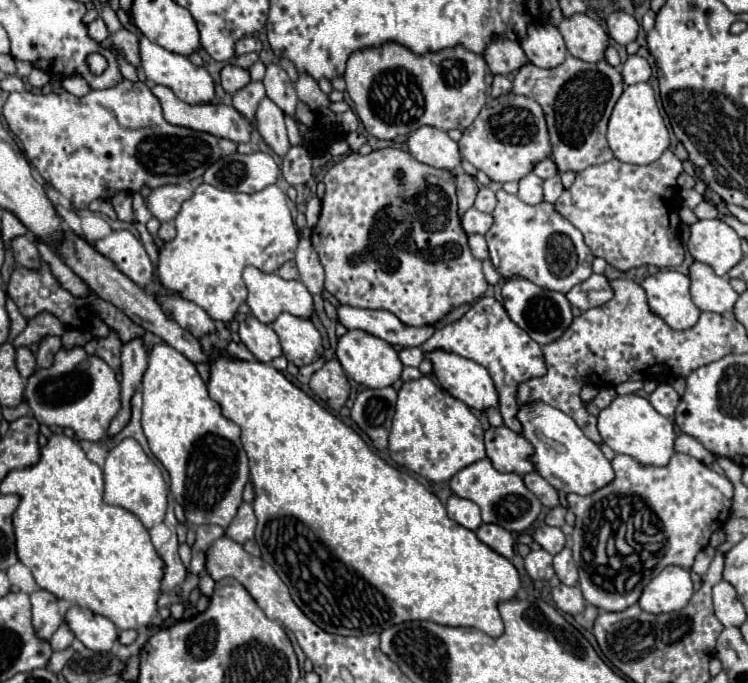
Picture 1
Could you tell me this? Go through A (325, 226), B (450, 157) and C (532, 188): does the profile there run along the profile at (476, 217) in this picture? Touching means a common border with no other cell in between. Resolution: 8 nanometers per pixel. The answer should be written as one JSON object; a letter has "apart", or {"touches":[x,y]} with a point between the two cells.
{"A":{"touches":[462,227]},"B":"apart","C":"apart"}

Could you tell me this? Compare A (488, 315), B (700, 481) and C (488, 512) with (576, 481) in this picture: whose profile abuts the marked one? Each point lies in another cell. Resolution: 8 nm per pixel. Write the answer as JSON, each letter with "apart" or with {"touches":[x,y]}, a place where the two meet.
{"A":{"touches":[519,420]},"B":{"touches":[596,489]},"C":"apart"}

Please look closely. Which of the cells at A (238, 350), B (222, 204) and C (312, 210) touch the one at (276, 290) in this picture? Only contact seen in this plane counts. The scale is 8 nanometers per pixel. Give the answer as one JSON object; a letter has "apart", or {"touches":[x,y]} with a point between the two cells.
{"A":"apart","B":{"touches":[256,268]},"C":"apart"}

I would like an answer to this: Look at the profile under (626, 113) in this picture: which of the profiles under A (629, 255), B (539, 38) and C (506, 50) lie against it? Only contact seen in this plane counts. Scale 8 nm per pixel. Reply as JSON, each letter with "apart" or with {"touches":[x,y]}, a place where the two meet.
{"A":{"touches":[640,164]},"B":"apart","C":"apart"}

